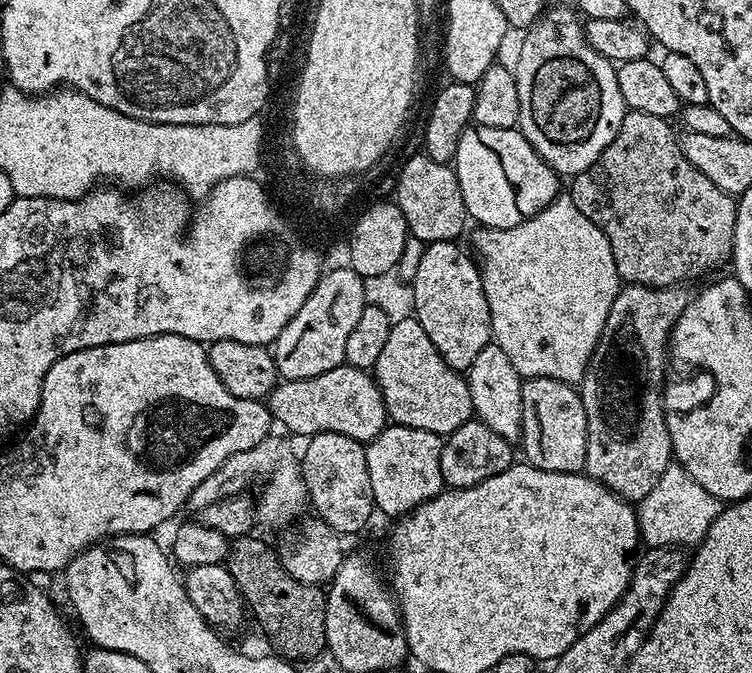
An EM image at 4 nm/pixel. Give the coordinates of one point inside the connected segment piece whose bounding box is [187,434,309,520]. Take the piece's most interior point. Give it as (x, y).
(273, 460)

